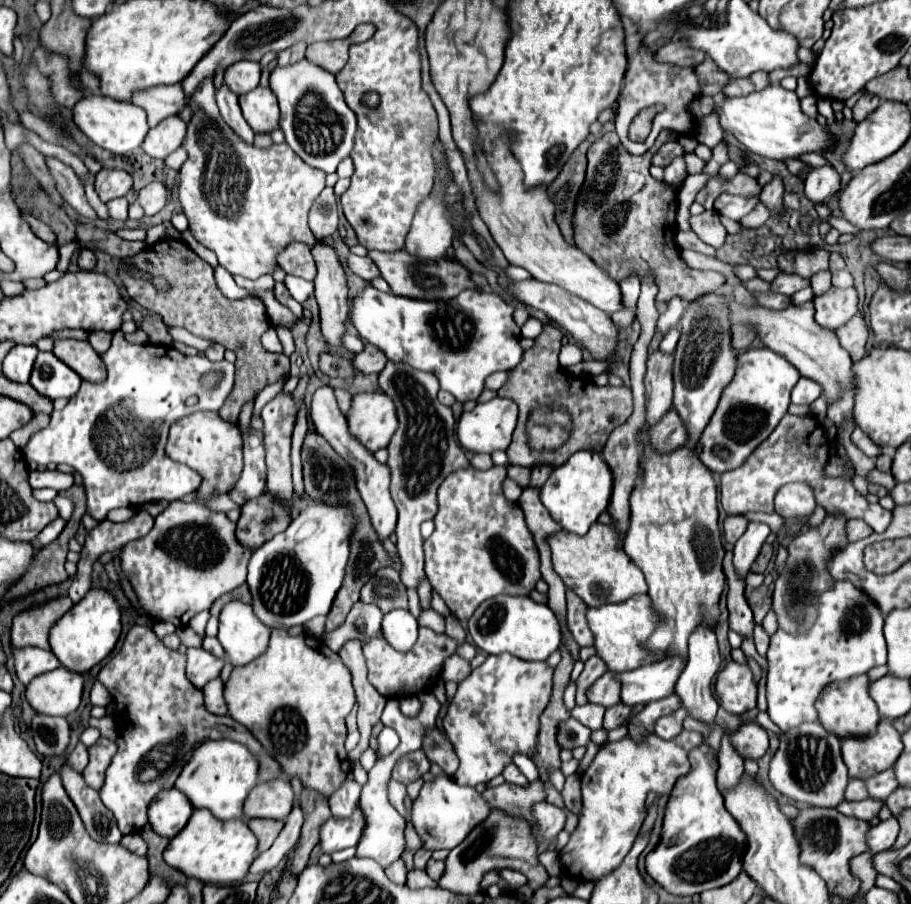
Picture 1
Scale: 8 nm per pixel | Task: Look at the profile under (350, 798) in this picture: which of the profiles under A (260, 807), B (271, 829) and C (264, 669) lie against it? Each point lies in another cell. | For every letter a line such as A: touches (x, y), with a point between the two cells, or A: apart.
A: apart
B: apart
C: touches (336, 787)

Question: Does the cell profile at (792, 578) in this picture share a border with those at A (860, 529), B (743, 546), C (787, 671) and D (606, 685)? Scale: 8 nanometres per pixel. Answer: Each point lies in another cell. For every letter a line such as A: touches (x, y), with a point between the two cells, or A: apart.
A: touches (846, 529)
B: apart
C: touches (816, 613)
D: apart

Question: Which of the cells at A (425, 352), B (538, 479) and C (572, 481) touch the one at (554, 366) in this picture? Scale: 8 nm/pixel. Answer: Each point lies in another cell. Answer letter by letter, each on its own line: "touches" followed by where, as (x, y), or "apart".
A: touches (519, 362)
B: touches (542, 465)
C: touches (574, 453)

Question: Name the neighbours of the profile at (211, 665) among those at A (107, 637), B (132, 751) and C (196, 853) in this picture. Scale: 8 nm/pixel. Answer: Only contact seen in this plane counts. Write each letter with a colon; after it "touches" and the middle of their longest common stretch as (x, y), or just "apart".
A: apart
B: touches (187, 676)
C: apart

